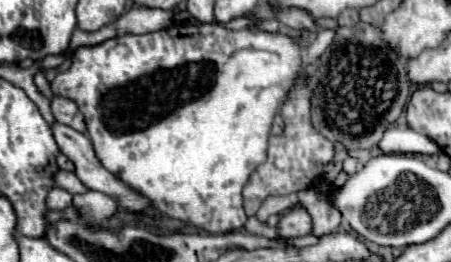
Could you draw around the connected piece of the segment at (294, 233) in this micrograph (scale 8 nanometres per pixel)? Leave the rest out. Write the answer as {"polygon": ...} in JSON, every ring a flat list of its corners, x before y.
{"polygon":[[298,207,294,209,290,215,286,215,282,221,280,221,280,235,286,235,288,239,292,237,304,237,312,231,312,217,308,213,306,207]]}

